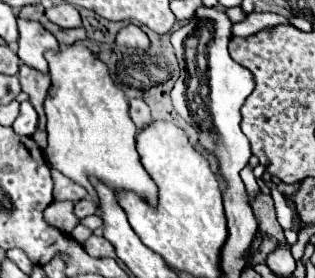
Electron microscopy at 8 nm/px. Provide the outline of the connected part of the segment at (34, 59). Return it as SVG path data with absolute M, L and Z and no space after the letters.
M18 17L18 29L20 29L18 57L26 65L30 65L42 73L48 73L48 63L44 59L44 51L60 47L56 37L48 29L44 29L44 25L40 21L28 21L22 17Z

